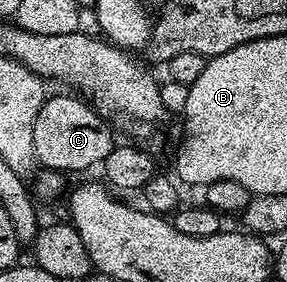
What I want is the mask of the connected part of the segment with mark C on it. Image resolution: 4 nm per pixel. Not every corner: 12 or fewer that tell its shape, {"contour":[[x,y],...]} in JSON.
{"contour":[[46,96],[36,164],[62,175],[100,166],[114,130],[80,96]]}

